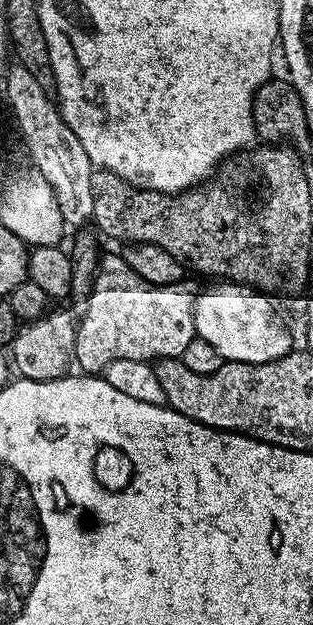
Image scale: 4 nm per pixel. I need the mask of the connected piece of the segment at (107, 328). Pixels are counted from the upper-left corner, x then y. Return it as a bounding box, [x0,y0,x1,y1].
[75,255,197,374]

